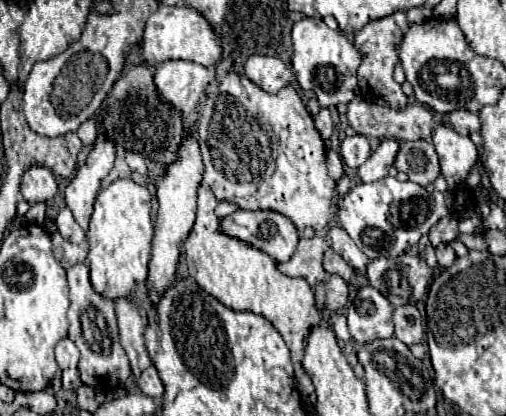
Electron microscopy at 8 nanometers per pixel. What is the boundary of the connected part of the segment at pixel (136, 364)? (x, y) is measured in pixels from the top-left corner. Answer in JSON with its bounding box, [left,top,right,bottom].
[114,297,152,377]

